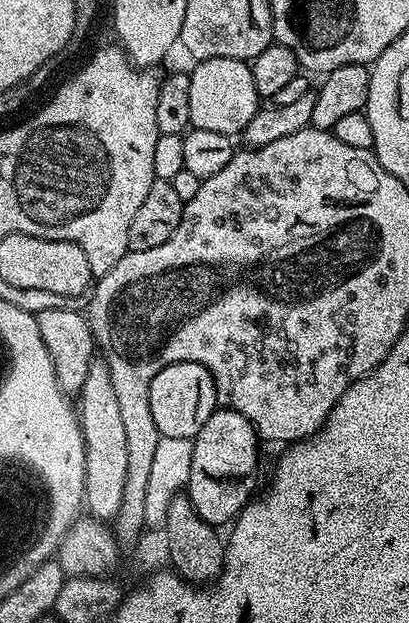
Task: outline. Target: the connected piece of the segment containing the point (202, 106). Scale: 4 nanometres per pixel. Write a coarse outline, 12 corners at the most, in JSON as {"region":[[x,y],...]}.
{"region":[[202,59],[191,124],[230,137],[259,110],[243,59]]}

